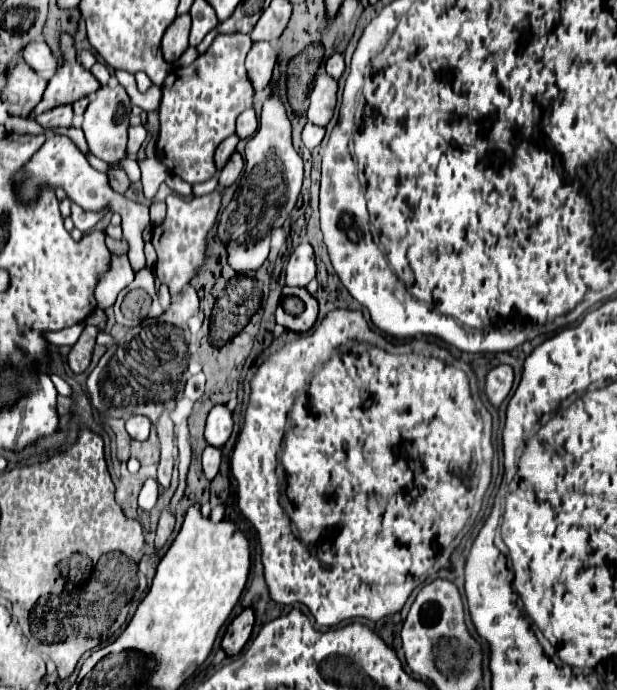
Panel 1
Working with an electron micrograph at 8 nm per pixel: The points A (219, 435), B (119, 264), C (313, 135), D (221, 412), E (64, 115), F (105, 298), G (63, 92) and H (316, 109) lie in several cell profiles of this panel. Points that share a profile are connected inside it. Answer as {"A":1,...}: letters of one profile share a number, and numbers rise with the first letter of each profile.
{"A":1,"B":2,"C":3,"D":1,"E":4,"F":2,"G":5,"H":6}

